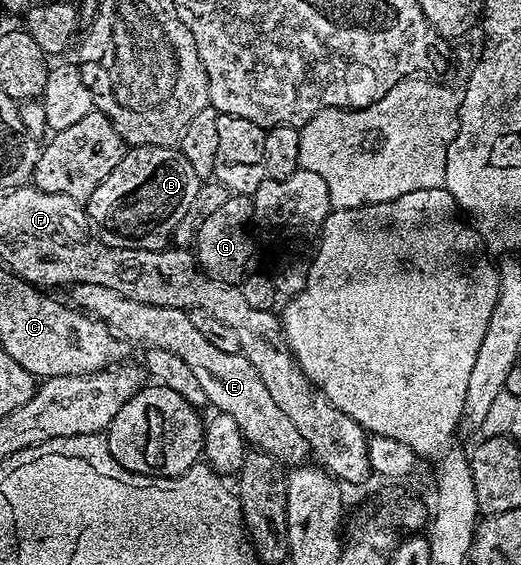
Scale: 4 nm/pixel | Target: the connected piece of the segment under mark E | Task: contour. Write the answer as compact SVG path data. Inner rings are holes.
M89 284L75 285L71 292L71 303L79 311L103 320L125 341L133 340L136 344L149 344L152 348L165 348L166 351L173 352L172 356L177 361L193 371L197 389L201 393L204 391L204 396L213 404L213 409L230 414L230 418L238 422L238 430L242 430L245 441L253 449L270 454L285 466L300 466L309 459L306 438L302 438L294 422L290 422L278 402L274 402L270 390L266 390L262 378L258 378L258 370L254 370L254 366L250 366L250 362L240 352L226 354L226 350L218 350L218 346L206 342L202 330L194 326L191 315L185 309L134 302L114 290Z

